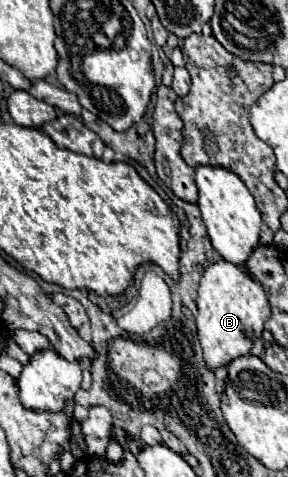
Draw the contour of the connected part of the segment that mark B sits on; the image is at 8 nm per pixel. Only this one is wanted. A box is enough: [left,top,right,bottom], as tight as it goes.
[196,260,270,372]

